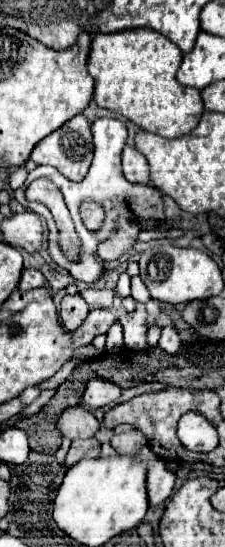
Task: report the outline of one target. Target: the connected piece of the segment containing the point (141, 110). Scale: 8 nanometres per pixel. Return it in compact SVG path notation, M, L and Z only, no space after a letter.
M150 28L96 34L88 54L88 72L96 80L94 102L114 114L126 116L142 130L158 132L162 138L180 138L196 128L204 112L200 90L180 86L176 80L180 60L180 48Z

